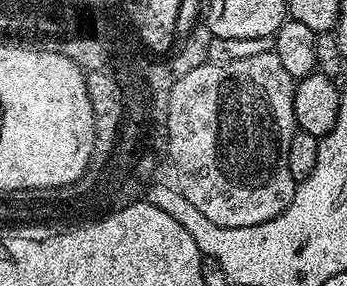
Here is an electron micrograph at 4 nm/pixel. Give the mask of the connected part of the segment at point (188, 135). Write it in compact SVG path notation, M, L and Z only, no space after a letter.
M261 53L260 55L248 55L248 59L236 59L236 63L224 63L223 65L204 64L195 70L179 76L174 81L169 104L169 122L167 123L167 135L170 149L168 160L174 164L174 173L178 190L201 211L212 223L220 227L256 227L256 223L268 223L268 219L276 219L276 215L283 213L294 198L296 183L292 179L292 171L288 171L288 147L292 144L292 135L296 131L294 123L294 86L296 78L288 75L288 70L280 63L280 59L274 53Z

